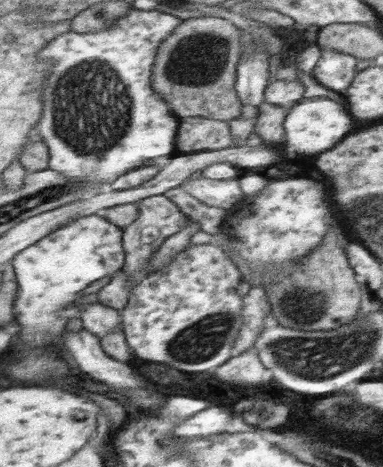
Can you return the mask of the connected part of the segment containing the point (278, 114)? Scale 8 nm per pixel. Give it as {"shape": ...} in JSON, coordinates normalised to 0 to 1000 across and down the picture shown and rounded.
{"shape":[[[689,216],[676,229],[668,261],[668,281],[689,306],[734,310],[742,302],[742,276],[736,270],[749,233]]]}

